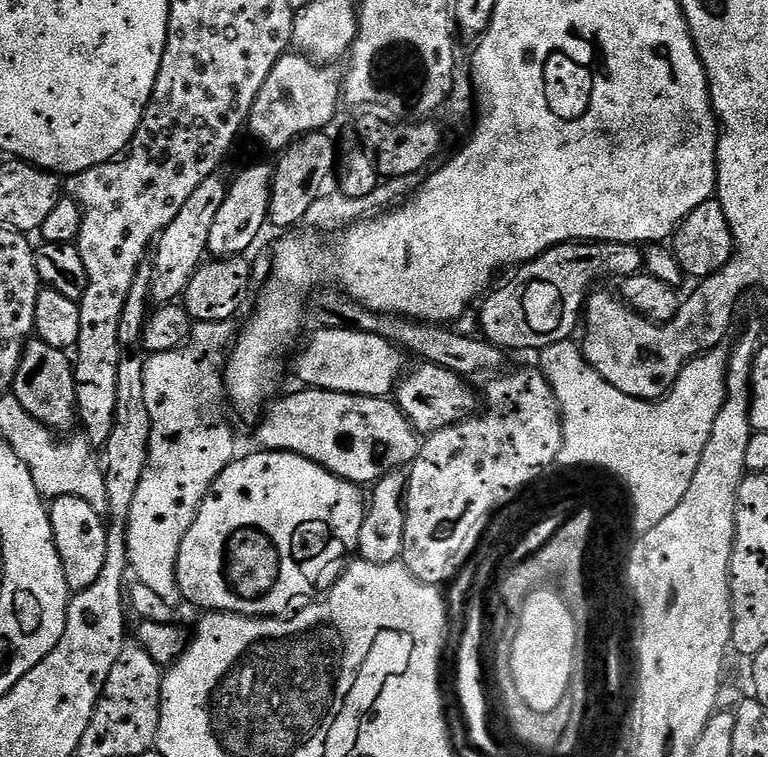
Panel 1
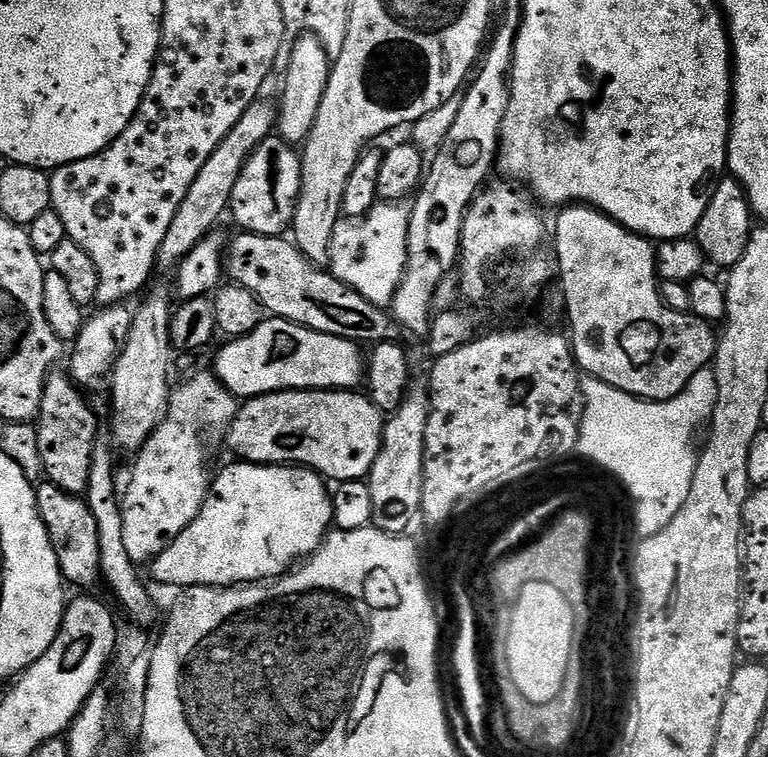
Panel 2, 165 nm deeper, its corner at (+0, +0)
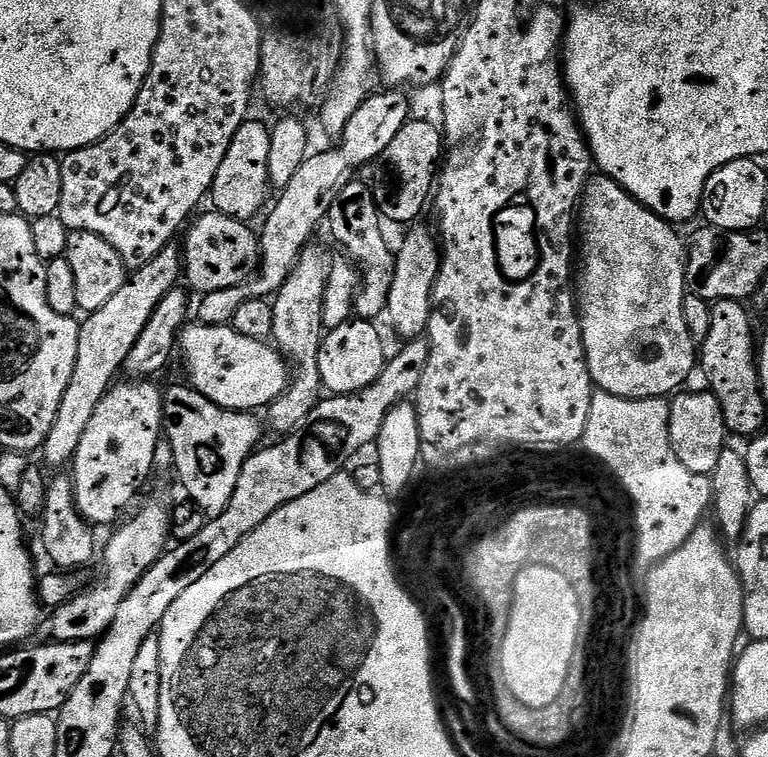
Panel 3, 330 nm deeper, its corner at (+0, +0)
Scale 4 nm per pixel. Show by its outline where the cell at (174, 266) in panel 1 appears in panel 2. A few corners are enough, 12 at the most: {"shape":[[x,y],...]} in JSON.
{"shape":[[174,292],[139,301],[110,373],[111,443],[140,451],[168,410]]}

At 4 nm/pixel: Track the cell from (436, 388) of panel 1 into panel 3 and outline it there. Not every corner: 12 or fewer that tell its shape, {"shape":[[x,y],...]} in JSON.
{"shape":[[351,318],[320,341],[325,393],[366,390],[386,363],[371,320]]}

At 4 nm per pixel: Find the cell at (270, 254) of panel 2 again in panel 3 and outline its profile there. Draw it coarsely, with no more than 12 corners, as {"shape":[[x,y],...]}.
{"shape":[[245,221],[187,225],[182,272],[203,294],[245,283],[260,254]]}

